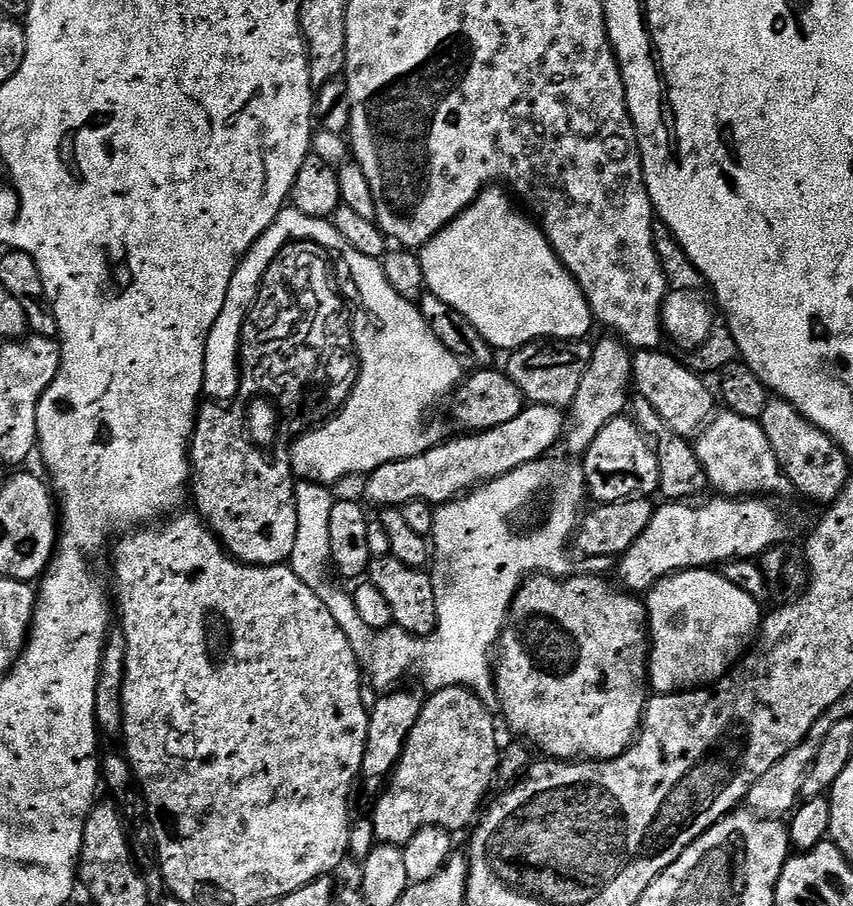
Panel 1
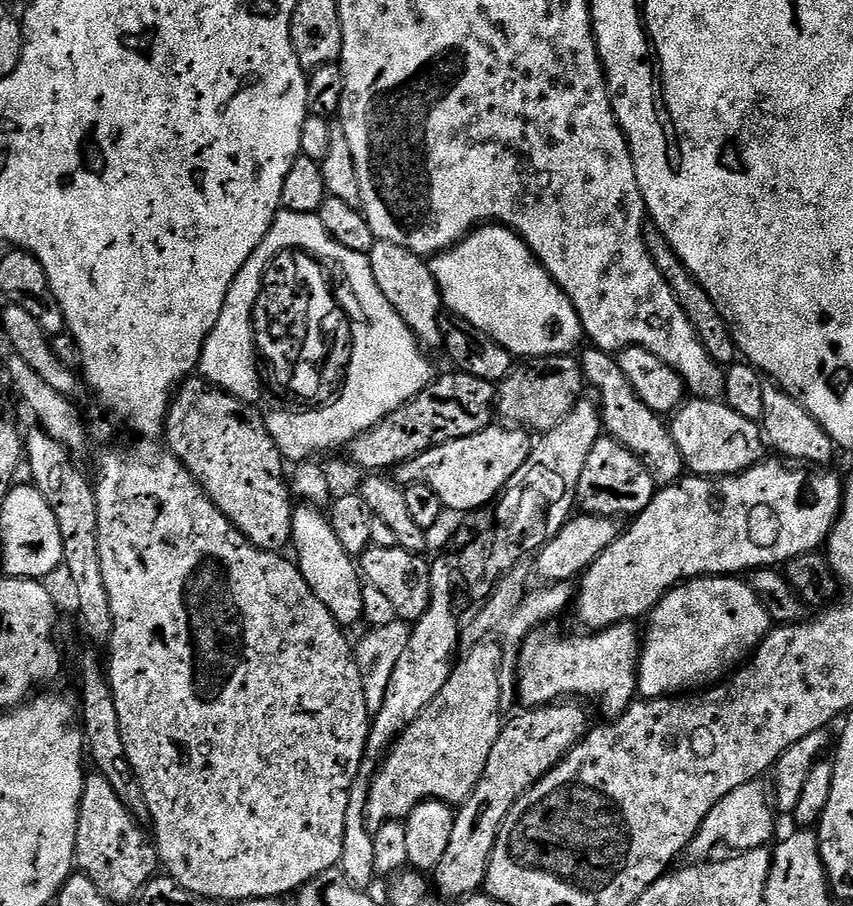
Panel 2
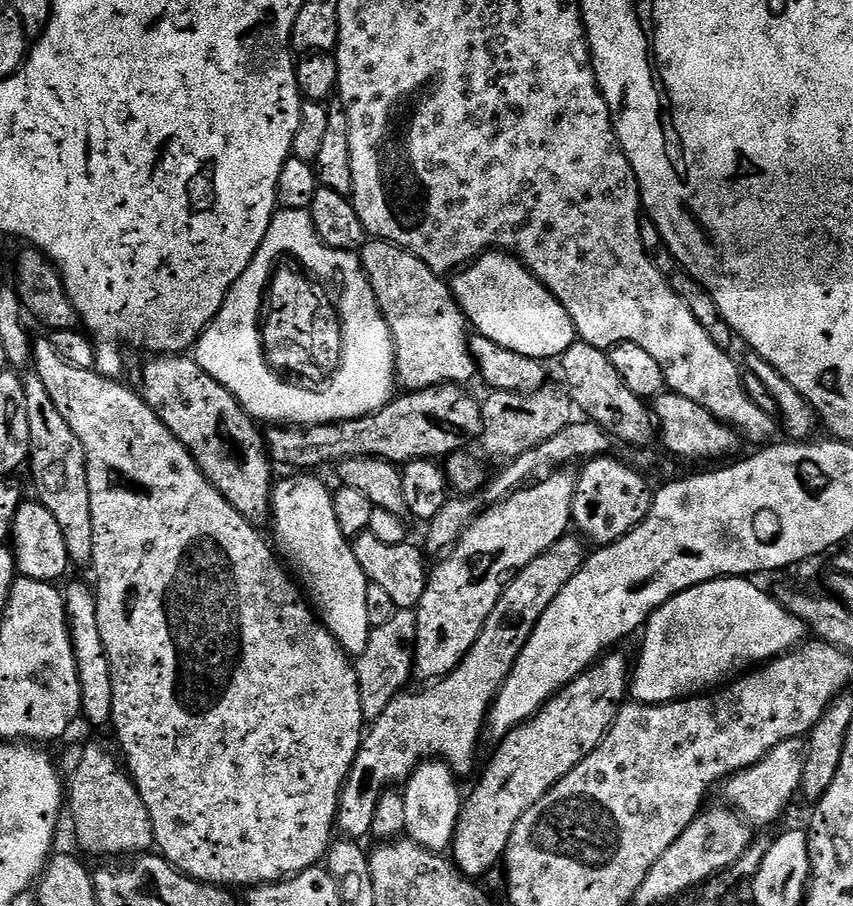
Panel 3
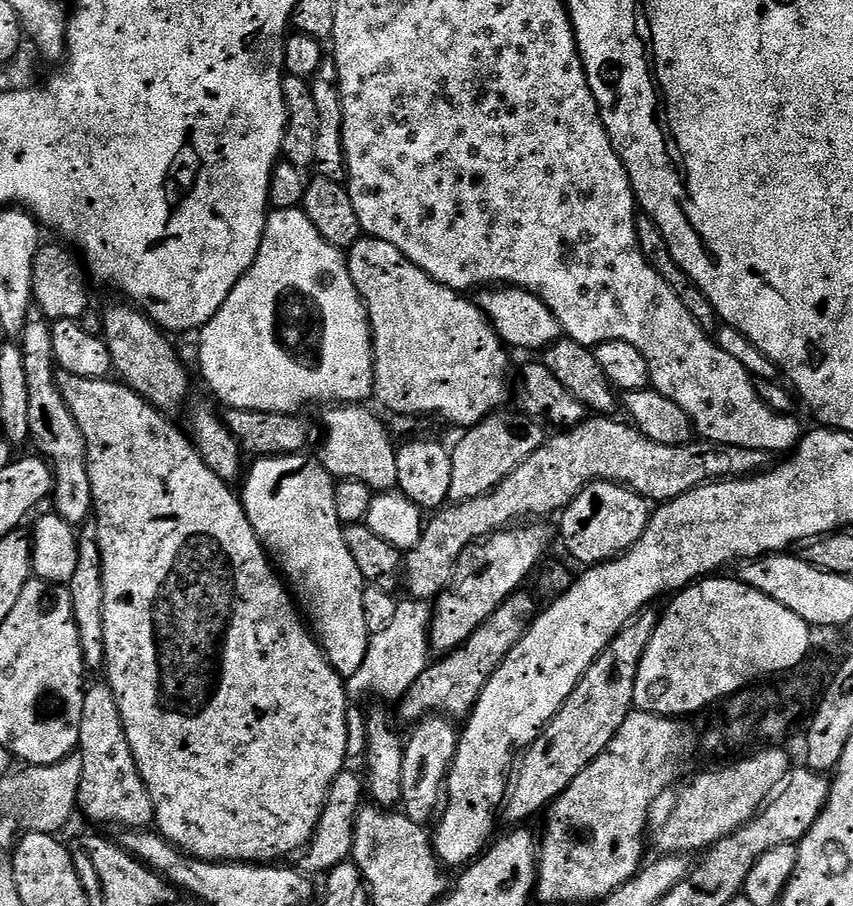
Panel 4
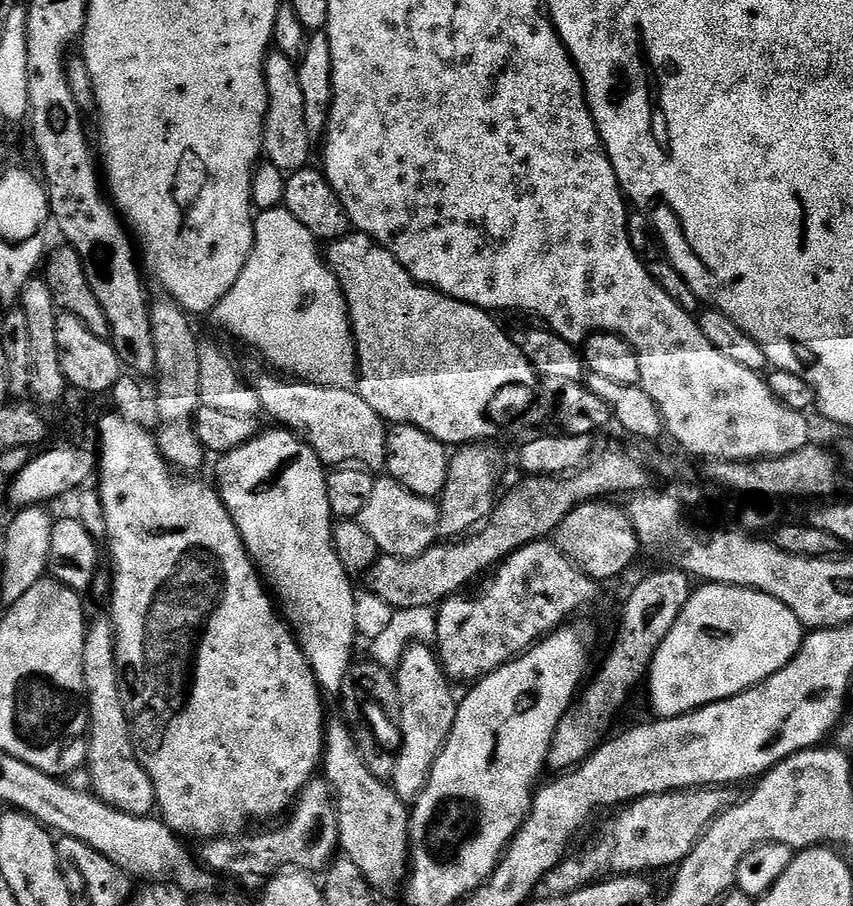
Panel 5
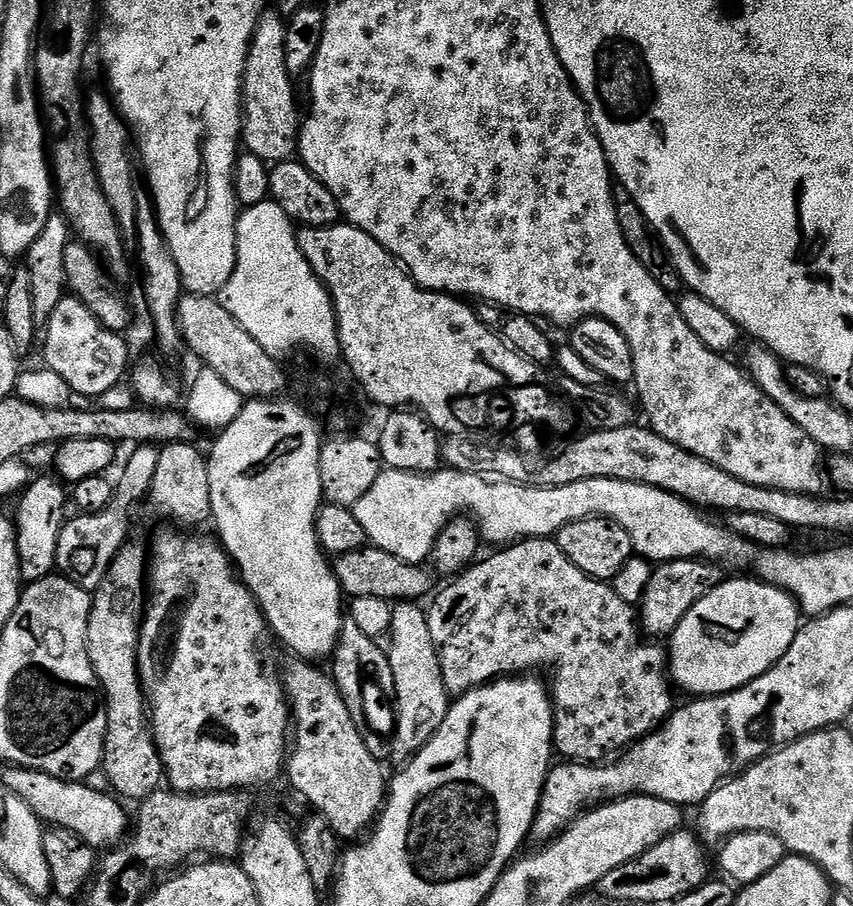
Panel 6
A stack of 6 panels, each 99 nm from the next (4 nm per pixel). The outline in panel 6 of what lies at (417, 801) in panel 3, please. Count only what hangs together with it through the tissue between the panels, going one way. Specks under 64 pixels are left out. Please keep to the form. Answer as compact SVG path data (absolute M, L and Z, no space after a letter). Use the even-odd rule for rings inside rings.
M400 602L392 609L392 648L387 649L388 661L394 670L394 705L396 729L394 752L398 757L411 758L434 738L438 726L446 718L450 697L442 682L440 656L430 638L425 609L416 602Z

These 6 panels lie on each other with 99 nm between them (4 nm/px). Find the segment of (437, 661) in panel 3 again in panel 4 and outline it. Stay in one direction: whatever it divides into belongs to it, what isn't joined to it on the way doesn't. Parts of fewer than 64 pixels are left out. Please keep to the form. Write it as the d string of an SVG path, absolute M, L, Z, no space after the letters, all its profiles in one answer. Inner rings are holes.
M528 522L523 526L505 528L487 537L483 543L472 544L460 555L454 579L434 601L430 648L433 653L447 654L463 648L508 597L521 591L524 579L541 567L540 559L548 552L554 532L544 522Z

